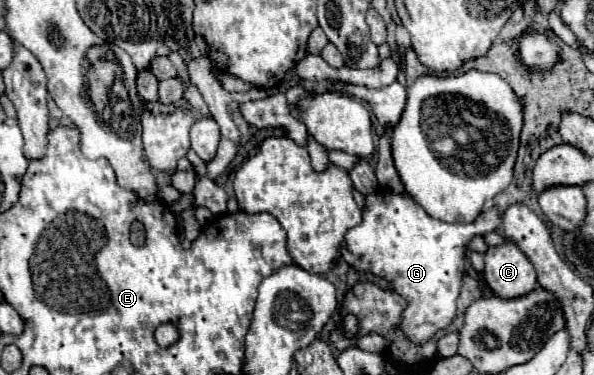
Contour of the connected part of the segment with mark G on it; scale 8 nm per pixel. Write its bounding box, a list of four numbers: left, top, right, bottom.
[341,188,501,344]

